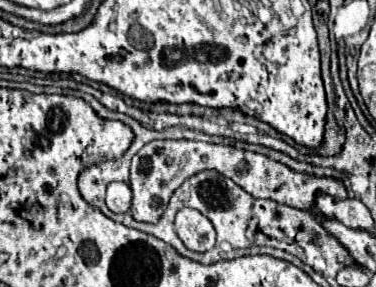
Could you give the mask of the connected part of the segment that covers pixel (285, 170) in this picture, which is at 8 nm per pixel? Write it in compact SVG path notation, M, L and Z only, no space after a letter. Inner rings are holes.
M153 140L145 144L131 160L131 188L125 182L111 182L107 186L107 206L111 212L127 212L131 208L135 220L153 224L161 218L171 194L187 178L203 170L215 170L221 176L231 178L235 184L239 184L245 192L249 192L255 198L275 200L279 204L287 204L301 210L315 210L315 196L321 192L327 192L339 200L347 198L347 188L343 180L295 172L289 166L257 152L239 150L225 144L195 142L195 140ZM131 190L133 190L133 204L131 204Z

